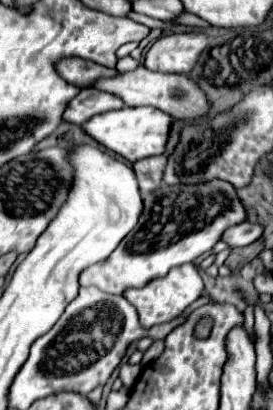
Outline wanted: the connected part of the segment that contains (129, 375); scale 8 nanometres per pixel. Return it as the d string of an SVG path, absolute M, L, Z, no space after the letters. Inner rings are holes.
M123 364L121 370L119 370L119 378L121 378L121 382L123 382L123 388L131 386L131 384L137 380L137 374L139 374L139 372L141 372L141 366L139 366L139 364L137 364L137 366Z

